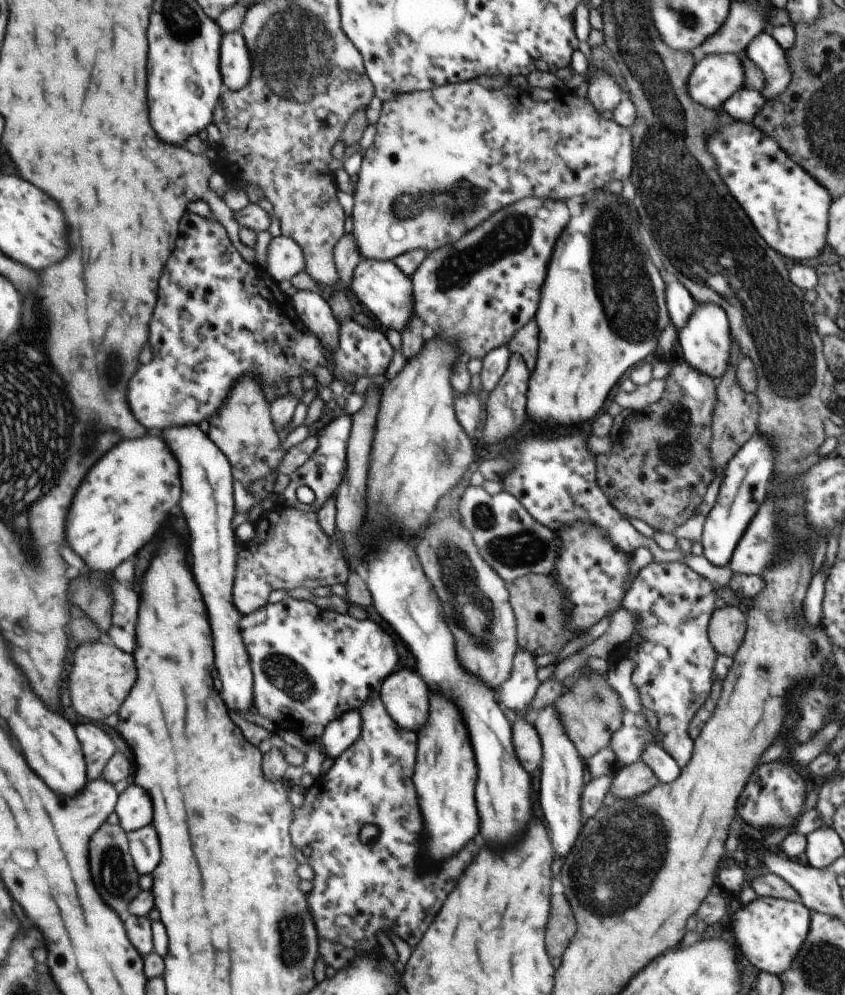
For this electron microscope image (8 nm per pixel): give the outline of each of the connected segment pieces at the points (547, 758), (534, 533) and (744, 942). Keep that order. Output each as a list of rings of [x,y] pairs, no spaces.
[[[546,706],[538,712],[538,717],[533,723],[534,729],[542,740],[543,758],[540,768],[540,808],[544,814],[544,820],[550,824],[550,838],[556,854],[566,856],[570,848],[574,846],[574,840],[578,838],[580,824],[582,824],[582,810],[580,798],[584,788],[584,766],[583,760],[570,738],[566,736],[564,724],[558,718],[558,712],[554,706]]]
[[[470,485],[456,506],[456,514],[472,534],[478,552],[504,582],[508,584],[532,573],[552,574],[558,560],[556,534],[536,522],[512,494],[504,491],[491,495],[482,486]]]
[[[757,896],[746,905],[737,904],[730,913],[732,934],[736,937],[738,950],[758,970],[780,977],[790,964],[794,964],[796,954],[806,942],[810,932],[810,910],[800,902],[774,897]]]

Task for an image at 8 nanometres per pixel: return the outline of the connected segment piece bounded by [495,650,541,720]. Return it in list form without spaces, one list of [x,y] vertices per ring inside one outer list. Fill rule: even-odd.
[[[520,650],[513,659],[512,672],[510,678],[500,686],[496,686],[497,700],[513,710],[517,716],[524,720],[529,720],[529,708],[534,700],[537,689],[541,684],[536,675],[535,656],[528,650]]]

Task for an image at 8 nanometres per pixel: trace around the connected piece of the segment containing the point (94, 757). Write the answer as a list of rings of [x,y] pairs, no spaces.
[[[86,722],[78,726],[78,738],[88,764],[89,781],[100,779],[108,760],[117,750],[111,731],[105,732],[100,726]]]

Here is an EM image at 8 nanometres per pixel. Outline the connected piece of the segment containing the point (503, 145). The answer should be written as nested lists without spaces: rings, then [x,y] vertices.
[[[467,81],[460,83],[444,84],[432,88],[431,90],[422,90],[400,94],[394,100],[381,102],[380,116],[378,122],[374,124],[377,132],[373,144],[366,148],[366,153],[362,158],[362,168],[360,168],[357,177],[354,197],[353,221],[354,238],[358,252],[363,259],[378,261],[394,261],[394,258],[410,252],[412,250],[424,250],[428,254],[438,248],[450,246],[466,236],[470,230],[480,226],[493,216],[498,210],[523,200],[524,198],[550,198],[550,200],[562,200],[572,203],[575,199],[583,198],[594,193],[596,190],[602,190],[606,184],[613,180],[624,182],[630,179],[632,168],[634,168],[634,146],[631,130],[620,126],[612,120],[602,118],[600,113],[592,102],[580,96],[576,96],[574,106],[566,104],[558,95],[549,102],[534,102],[529,93],[524,90],[518,91],[516,98],[508,98],[501,90],[486,90],[476,81]]]

